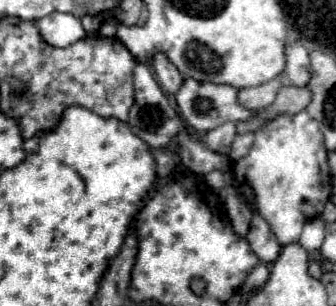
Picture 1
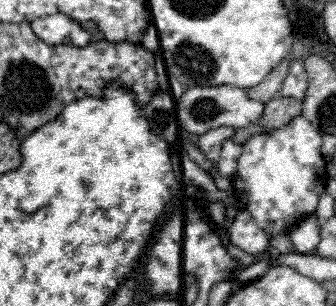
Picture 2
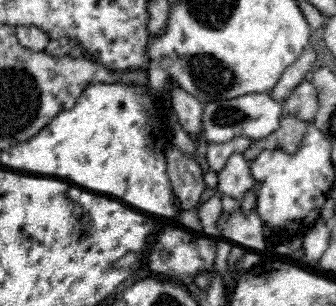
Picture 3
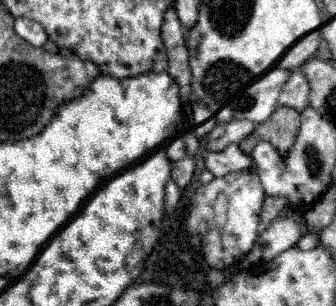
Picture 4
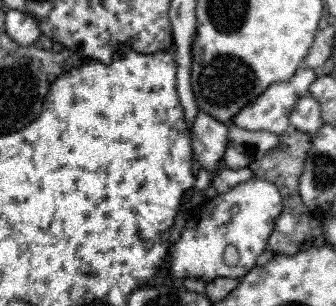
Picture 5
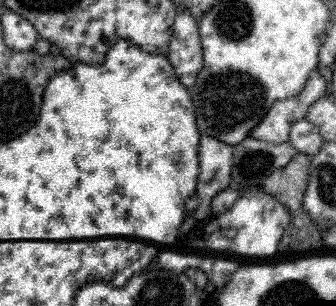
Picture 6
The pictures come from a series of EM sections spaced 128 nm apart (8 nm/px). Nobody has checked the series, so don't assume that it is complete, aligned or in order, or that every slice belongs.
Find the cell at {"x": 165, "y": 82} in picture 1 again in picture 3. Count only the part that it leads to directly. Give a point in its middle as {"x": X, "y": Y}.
{"x": 189, "y": 111}

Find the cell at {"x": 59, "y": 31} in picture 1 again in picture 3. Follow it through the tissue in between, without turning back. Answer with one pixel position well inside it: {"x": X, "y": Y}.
{"x": 29, "y": 36}

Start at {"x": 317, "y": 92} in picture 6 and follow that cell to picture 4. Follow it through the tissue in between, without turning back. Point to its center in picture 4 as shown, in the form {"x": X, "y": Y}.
{"x": 257, "y": 99}

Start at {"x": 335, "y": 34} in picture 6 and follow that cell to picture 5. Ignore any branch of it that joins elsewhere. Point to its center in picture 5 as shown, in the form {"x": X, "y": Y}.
{"x": 321, "y": 52}

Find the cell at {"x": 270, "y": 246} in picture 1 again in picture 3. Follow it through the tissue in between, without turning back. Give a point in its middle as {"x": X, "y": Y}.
{"x": 243, "y": 232}

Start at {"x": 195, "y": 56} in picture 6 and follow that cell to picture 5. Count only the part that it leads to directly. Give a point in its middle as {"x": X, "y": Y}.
{"x": 183, "y": 15}

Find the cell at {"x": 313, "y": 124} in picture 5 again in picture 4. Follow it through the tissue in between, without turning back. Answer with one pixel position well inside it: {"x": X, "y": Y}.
{"x": 295, "y": 94}

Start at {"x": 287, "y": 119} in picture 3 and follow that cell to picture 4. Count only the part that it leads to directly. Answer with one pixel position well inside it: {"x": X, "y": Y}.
{"x": 281, "y": 130}

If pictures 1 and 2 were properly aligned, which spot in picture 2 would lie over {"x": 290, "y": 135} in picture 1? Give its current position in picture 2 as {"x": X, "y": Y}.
{"x": 282, "y": 136}

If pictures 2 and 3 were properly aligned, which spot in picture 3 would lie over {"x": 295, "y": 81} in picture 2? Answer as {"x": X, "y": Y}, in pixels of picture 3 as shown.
{"x": 302, "y": 88}

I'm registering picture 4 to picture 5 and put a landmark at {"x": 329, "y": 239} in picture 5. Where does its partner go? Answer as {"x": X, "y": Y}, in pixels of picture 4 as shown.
{"x": 325, "y": 234}

